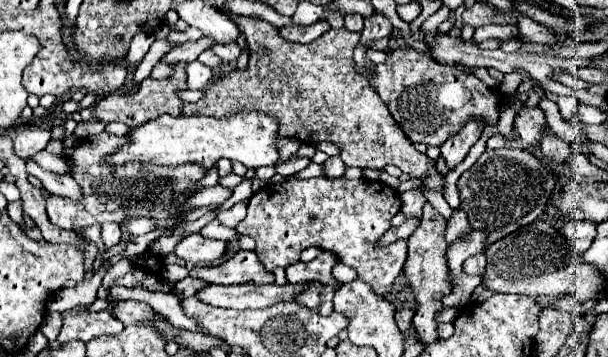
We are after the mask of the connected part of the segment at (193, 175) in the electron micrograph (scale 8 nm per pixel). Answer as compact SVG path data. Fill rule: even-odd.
M100 133L80 141L80 147L68 159L74 179L84 189L84 199L80 203L52 195L46 203L46 213L52 225L60 229L86 229L94 223L116 221L120 223L126 217L152 217L158 221L158 227L174 227L174 219L182 215L172 213L172 205L182 203L186 197L182 193L190 189L198 179L204 177L200 165L180 165L180 167L154 167L148 163L128 163L128 165L102 165L104 155L110 155L118 145L124 145L124 137Z

